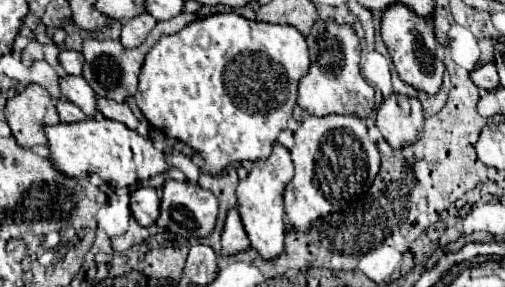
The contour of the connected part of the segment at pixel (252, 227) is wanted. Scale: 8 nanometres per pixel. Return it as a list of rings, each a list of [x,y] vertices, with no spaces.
[[[274,142],[274,152],[266,160],[256,160],[252,170],[244,180],[240,180],[236,196],[238,196],[238,212],[242,218],[242,224],[246,228],[246,234],[250,238],[250,246],[260,254],[266,256],[268,260],[280,256],[284,250],[284,234],[286,234],[286,224],[284,224],[284,202],[282,194],[286,184],[294,176],[294,164],[290,158],[288,148],[284,148],[280,142]]]

